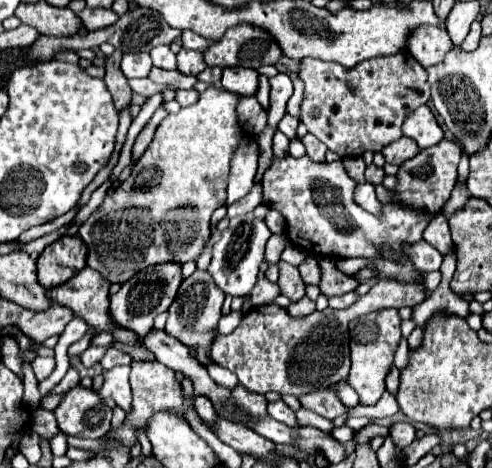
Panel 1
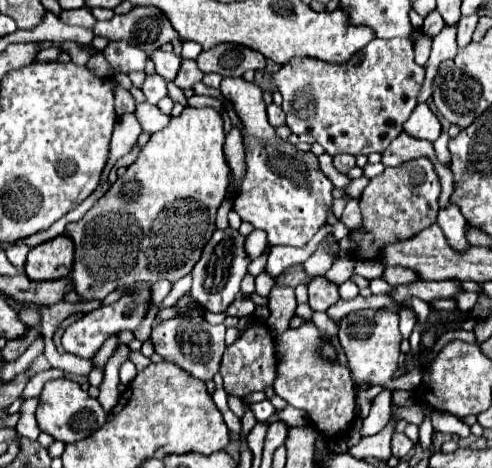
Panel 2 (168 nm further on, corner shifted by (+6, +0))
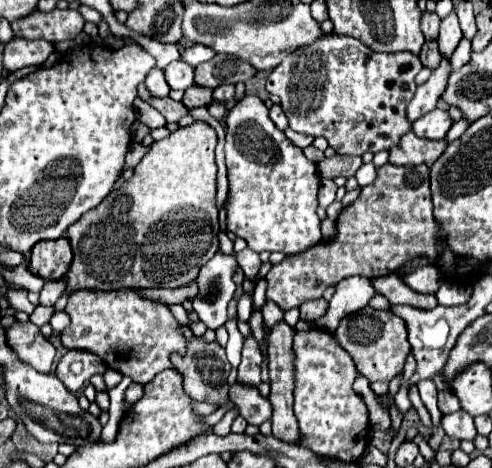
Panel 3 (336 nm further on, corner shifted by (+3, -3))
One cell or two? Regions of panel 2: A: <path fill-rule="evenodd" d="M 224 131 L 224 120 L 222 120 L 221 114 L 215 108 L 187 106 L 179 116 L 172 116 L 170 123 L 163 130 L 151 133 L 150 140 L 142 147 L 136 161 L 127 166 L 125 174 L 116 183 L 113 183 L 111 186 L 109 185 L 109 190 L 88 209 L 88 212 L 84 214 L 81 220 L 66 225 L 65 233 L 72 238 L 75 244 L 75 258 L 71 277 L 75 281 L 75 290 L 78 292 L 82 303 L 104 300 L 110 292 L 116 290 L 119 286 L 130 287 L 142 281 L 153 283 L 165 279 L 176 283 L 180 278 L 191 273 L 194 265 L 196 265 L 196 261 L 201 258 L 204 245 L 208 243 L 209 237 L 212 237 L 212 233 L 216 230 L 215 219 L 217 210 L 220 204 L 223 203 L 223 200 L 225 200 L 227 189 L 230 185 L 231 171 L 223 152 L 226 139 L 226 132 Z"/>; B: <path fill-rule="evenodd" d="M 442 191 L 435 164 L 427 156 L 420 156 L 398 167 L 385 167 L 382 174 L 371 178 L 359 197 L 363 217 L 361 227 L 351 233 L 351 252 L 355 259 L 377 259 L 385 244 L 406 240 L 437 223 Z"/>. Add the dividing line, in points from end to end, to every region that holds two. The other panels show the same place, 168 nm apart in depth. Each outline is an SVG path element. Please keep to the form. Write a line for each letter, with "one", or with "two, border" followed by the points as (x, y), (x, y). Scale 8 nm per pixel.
A: one
B: one

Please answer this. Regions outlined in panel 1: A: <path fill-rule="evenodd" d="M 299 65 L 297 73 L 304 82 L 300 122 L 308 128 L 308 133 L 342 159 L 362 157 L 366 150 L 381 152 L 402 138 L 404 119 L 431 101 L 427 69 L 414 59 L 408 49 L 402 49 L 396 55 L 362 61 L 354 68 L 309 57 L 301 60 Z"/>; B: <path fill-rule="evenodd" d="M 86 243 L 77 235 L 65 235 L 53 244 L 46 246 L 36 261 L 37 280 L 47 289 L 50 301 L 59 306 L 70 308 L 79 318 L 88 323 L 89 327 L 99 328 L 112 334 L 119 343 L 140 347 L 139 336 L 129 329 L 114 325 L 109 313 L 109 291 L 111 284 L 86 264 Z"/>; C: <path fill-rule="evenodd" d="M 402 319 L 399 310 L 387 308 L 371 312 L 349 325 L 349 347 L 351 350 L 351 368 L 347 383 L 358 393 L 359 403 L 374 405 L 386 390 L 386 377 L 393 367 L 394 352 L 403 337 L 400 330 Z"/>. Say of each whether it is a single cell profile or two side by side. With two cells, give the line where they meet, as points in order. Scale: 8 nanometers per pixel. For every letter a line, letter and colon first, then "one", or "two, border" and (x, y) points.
A: one
B: two, border (86, 264), (64, 283), (56, 284), (47, 289)
C: one

